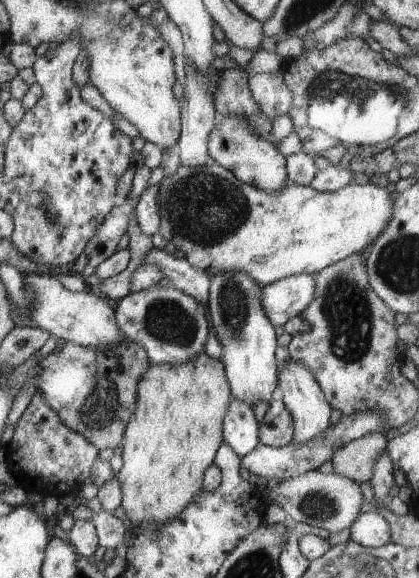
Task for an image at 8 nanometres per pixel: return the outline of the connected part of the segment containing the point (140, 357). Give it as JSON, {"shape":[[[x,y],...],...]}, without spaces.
{"shape":[[[124,338],[116,346],[104,350],[84,348],[58,339],[53,352],[40,361],[32,383],[68,428],[82,434],[98,451],[114,451],[124,442],[126,426],[138,402],[138,382],[150,366],[146,350]]]}

